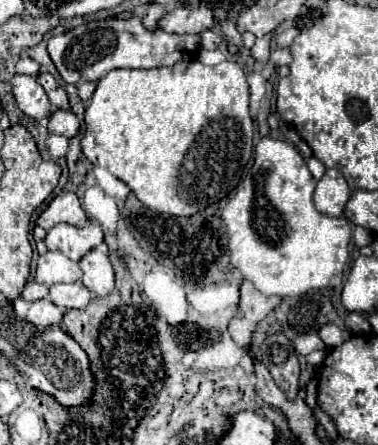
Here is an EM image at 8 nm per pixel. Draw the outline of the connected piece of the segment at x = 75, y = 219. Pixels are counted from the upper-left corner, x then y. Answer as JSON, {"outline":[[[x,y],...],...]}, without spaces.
{"outline":[[[72,192],[58,194],[36,220],[36,224],[42,226],[44,230],[50,230],[60,222],[66,222],[66,224],[76,226],[76,228],[82,228],[88,222],[88,216],[80,206],[78,196]]]}

